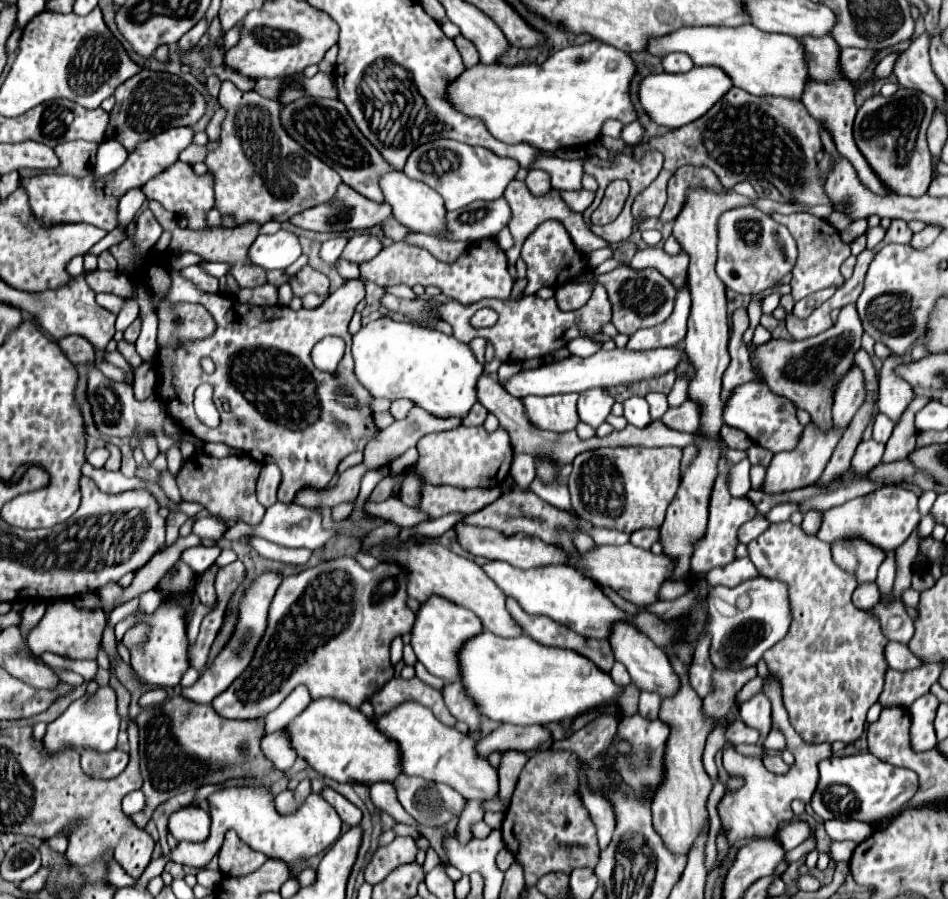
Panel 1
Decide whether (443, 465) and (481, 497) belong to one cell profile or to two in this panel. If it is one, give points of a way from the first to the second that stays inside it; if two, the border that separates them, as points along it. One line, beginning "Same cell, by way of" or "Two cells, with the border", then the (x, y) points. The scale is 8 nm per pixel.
Two cells, with the border (415, 508), (419, 502), (419, 483), (421, 481), (433, 485), (455, 486), (461, 489), (479, 487), (501, 487)

